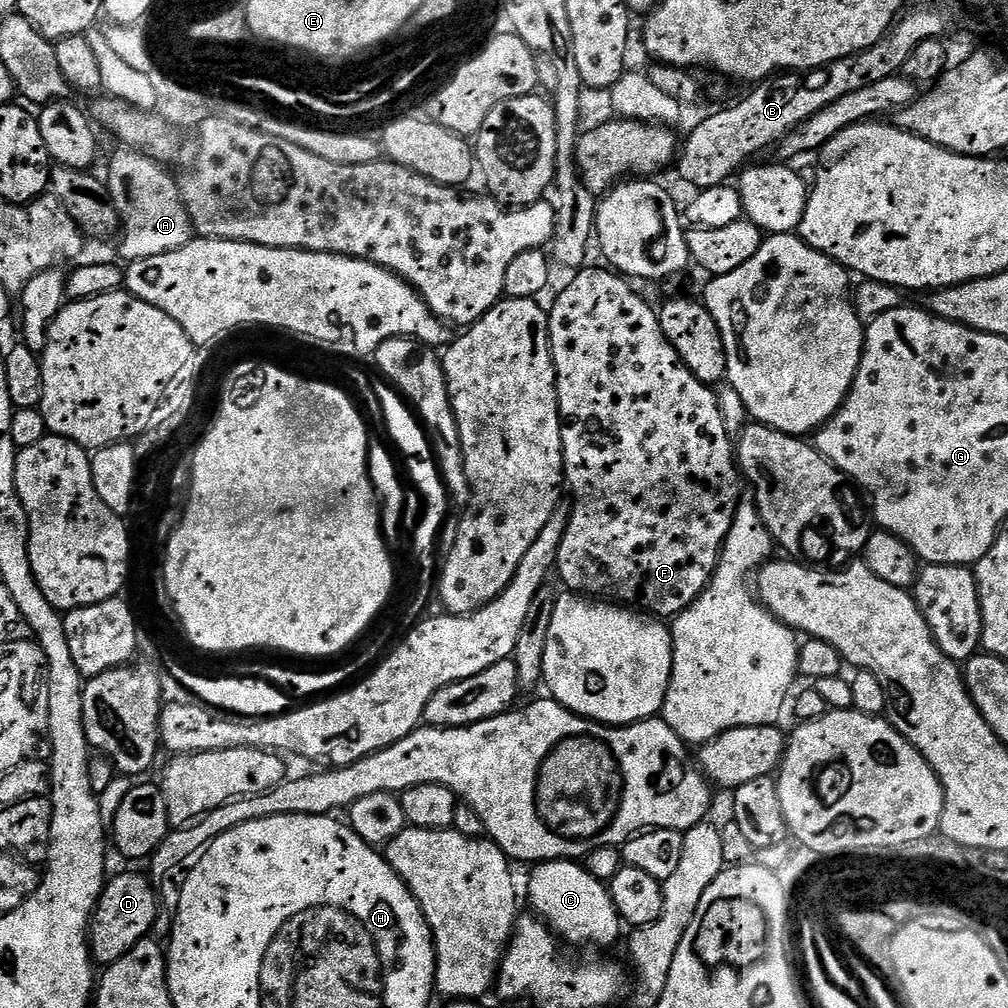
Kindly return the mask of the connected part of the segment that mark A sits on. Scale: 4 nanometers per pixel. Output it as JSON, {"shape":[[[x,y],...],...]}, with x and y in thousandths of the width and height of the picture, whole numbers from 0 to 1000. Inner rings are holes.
{"shape":[[[128,147],[117,149],[109,159],[104,183],[119,216],[122,259],[131,261],[141,256],[156,255],[187,243],[193,237],[193,226],[181,200],[176,178],[171,177],[158,160],[143,152]]]}

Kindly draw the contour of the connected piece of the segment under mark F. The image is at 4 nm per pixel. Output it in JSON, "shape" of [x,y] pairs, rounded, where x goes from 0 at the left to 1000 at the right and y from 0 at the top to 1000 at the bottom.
{"shape":[[[583,264],[578,268],[572,269],[565,280],[565,284],[558,291],[550,294],[548,306],[543,307],[544,311],[544,334],[548,336],[548,358],[550,359],[550,367],[552,368],[552,390],[554,391],[554,399],[556,400],[556,430],[558,431],[558,446],[560,447],[560,474],[562,484],[567,487],[567,500],[565,499],[565,515],[563,517],[563,525],[558,534],[558,542],[554,546],[554,554],[552,555],[551,566],[556,567],[556,575],[561,579],[563,586],[567,589],[574,589],[584,593],[594,593],[599,597],[610,597],[615,601],[626,601],[628,604],[634,605],[639,609],[646,609],[651,613],[670,613],[675,610],[679,604],[686,601],[688,596],[698,587],[698,582],[706,576],[706,570],[710,568],[710,563],[714,557],[714,547],[718,544],[720,534],[724,530],[724,524],[730,513],[730,501],[736,495],[734,489],[734,480],[736,481],[736,473],[732,467],[732,461],[728,455],[728,437],[722,434],[722,425],[718,422],[718,413],[714,410],[714,401],[710,398],[710,393],[705,384],[696,379],[692,379],[692,375],[688,375],[688,371],[685,371],[685,367],[675,356],[669,347],[669,343],[665,343],[665,339],[661,335],[661,331],[657,331],[657,323],[655,315],[650,305],[646,306],[629,287],[626,286],[624,279],[618,273],[612,272],[607,268],[598,270],[595,264]]]}

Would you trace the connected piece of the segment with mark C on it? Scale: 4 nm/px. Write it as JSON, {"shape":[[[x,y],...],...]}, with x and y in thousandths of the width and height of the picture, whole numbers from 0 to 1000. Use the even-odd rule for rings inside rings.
{"shape":[[[570,852],[541,853],[527,862],[528,870],[524,873],[524,893],[528,896],[527,904],[539,913],[557,934],[564,933],[567,937],[579,937],[582,933],[592,933],[597,939],[603,940],[615,929],[617,914],[607,894],[607,886],[600,874],[589,871],[578,856]]]}

